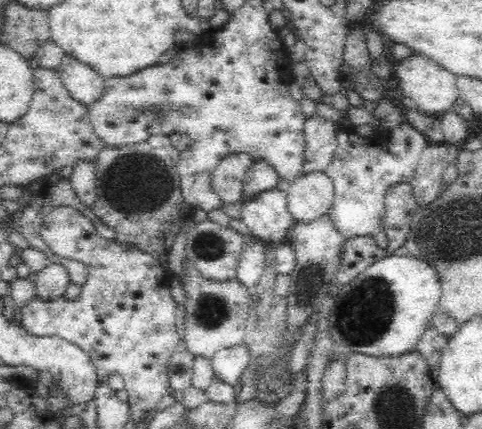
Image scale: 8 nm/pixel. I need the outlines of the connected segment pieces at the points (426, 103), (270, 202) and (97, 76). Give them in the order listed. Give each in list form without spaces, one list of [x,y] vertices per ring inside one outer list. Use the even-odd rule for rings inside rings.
[[[422,54],[410,61],[397,61],[396,74],[399,84],[403,89],[400,94],[405,97],[408,103],[419,107],[425,114],[440,117],[454,108],[454,102],[458,100],[459,94],[455,87],[455,74],[439,66],[434,60]]]
[[[274,187],[258,194],[242,209],[248,233],[255,239],[269,245],[286,244],[289,240],[296,220],[287,209],[287,195],[282,190]]]
[[[68,54],[62,58],[57,72],[68,94],[85,105],[94,102],[105,89],[105,78],[96,69]]]

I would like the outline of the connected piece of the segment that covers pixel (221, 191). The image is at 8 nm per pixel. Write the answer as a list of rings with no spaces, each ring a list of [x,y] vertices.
[[[230,153],[216,166],[212,187],[216,189],[223,202],[235,202],[242,190],[246,173],[255,161],[248,153]]]

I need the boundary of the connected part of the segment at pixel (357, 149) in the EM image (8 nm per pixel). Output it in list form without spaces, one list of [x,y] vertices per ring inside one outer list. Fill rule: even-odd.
[[[408,122],[396,126],[396,152],[390,150],[390,132],[364,134],[361,129],[342,127],[340,123],[333,126],[335,149],[331,161],[323,170],[330,179],[333,199],[327,214],[338,230],[351,237],[359,234],[374,234],[378,243],[383,245],[385,237],[378,235],[380,218],[383,212],[383,194],[386,187],[397,182],[409,182],[413,177],[415,166],[422,158],[422,152],[431,141]]]

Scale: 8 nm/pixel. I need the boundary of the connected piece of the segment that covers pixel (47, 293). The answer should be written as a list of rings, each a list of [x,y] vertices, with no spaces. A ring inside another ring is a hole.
[[[48,262],[42,270],[33,272],[32,277],[38,284],[38,296],[48,299],[62,298],[70,282],[70,272],[60,262]]]

